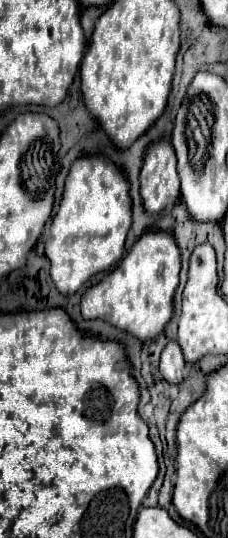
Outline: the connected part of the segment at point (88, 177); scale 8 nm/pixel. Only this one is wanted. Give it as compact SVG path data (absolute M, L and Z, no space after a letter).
M95 154L95 156L77 158L65 180L63 200L51 222L51 238L45 244L45 256L51 262L51 280L55 282L55 286L63 294L73 294L93 274L113 268L123 256L125 238L129 230L131 230L131 198L129 198L129 182L125 180L125 176L117 170L115 164L111 164L103 156Z

